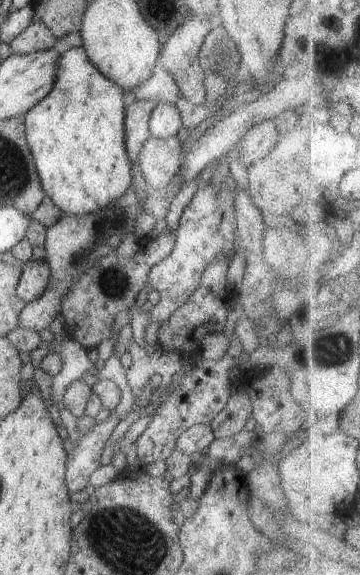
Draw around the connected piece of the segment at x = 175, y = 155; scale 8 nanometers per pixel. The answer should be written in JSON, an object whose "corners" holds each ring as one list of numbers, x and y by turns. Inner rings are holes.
{"corners":[[177,135,165,139,151,136,143,144,139,152,139,167,148,188,155,194,160,194,175,179,185,149]]}

